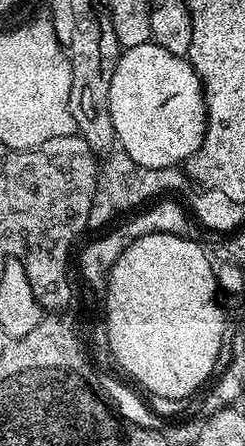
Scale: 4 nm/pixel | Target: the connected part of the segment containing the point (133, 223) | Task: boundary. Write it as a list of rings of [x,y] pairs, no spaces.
[[[176,200],[153,201],[147,208],[133,213],[131,216],[125,217],[119,224],[105,229],[103,233],[100,234],[102,235],[101,238],[94,239],[93,242],[81,252],[80,274],[84,277],[84,282],[90,289],[100,290],[100,292],[107,291],[108,279],[106,275],[108,271],[114,268],[118,256],[122,256],[122,252],[126,252],[126,248],[130,248],[130,244],[134,244],[134,240],[142,240],[142,236],[150,236],[151,234],[173,234],[179,238],[193,237],[194,232],[192,232],[192,226],[194,227],[194,222],[190,217],[189,211],[185,209],[185,207],[184,211],[178,203],[172,201]]]

